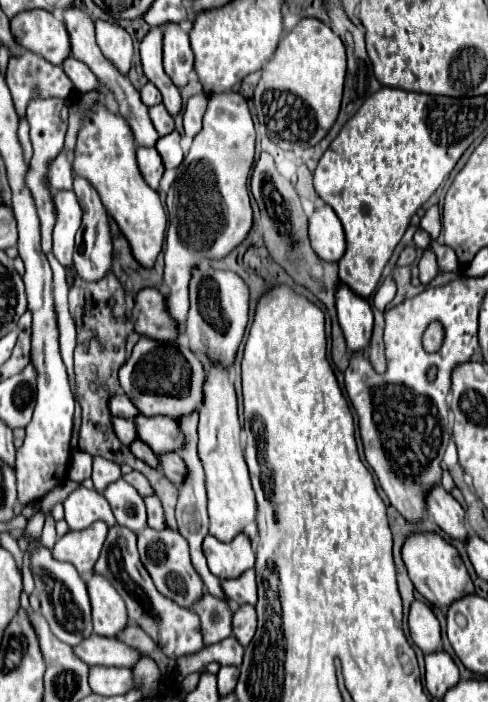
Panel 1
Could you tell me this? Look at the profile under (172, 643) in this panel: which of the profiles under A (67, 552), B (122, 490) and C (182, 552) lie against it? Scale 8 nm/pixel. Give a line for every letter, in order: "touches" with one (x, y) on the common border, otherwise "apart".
A: touches (101, 550)
B: touches (127, 527)
C: touches (152, 579)

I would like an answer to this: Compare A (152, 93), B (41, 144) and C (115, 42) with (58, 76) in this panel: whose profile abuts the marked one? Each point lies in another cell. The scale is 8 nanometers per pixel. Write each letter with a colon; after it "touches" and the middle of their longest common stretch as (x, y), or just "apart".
A: apart
B: touches (42, 97)
C: apart

